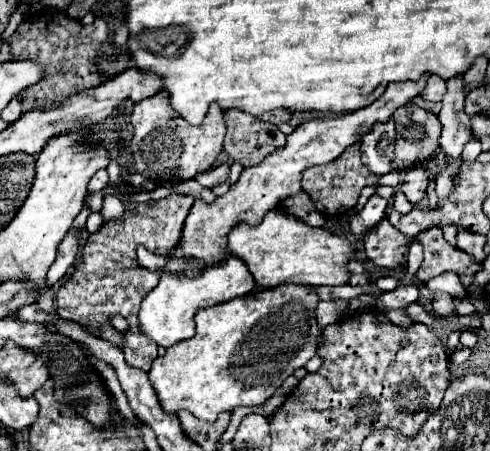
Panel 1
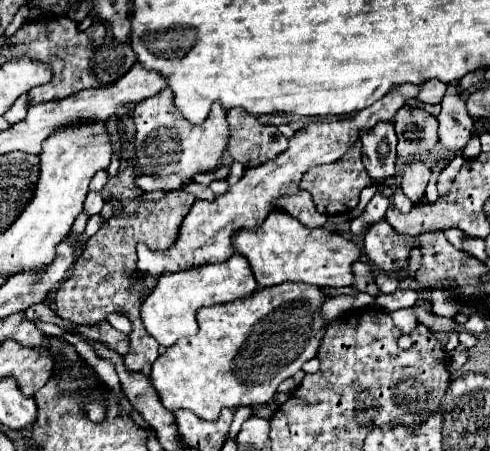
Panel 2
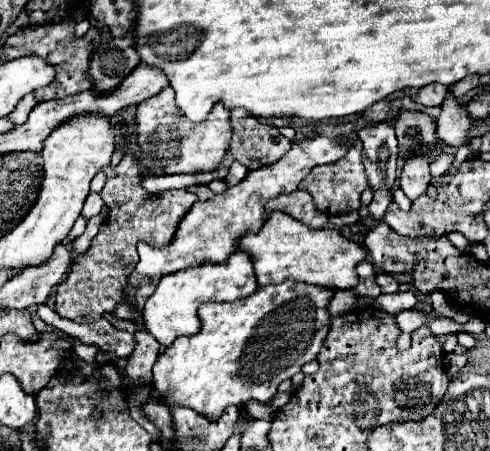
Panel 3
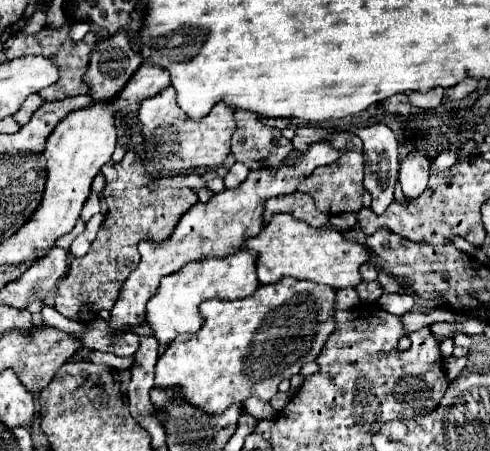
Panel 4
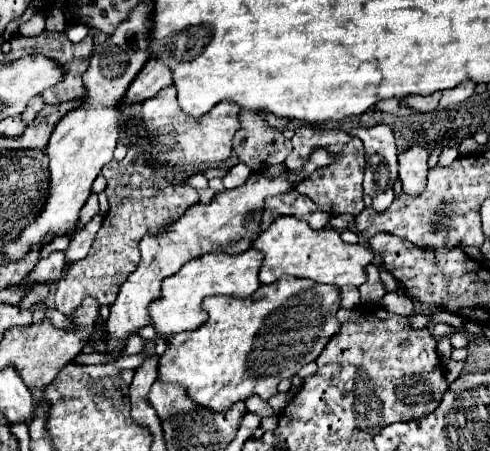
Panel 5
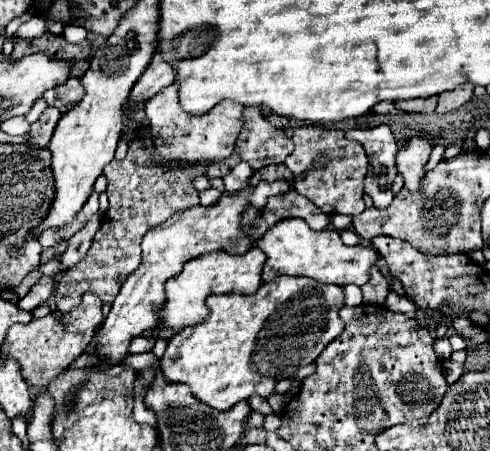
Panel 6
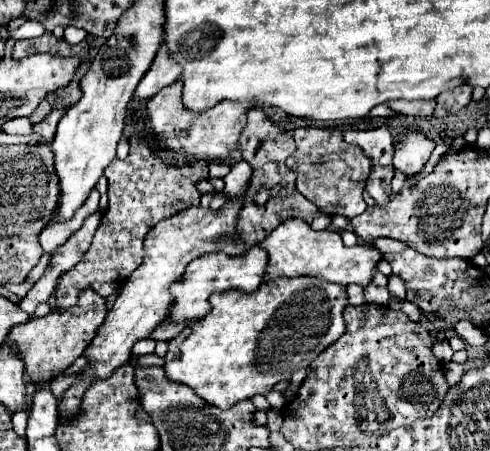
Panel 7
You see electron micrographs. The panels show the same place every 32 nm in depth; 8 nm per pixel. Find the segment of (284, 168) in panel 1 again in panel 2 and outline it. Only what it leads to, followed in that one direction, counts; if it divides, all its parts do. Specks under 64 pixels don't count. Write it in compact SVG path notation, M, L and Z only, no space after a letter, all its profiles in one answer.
M400 84L400 88L392 88L388 96L380 98L372 106L340 120L332 122L310 122L308 126L300 128L294 136L288 138L288 150L284 150L276 160L268 160L268 164L260 164L256 168L246 168L244 176L228 188L226 194L218 196L214 202L196 200L188 216L184 218L180 226L178 240L172 248L166 252L152 252L148 246L138 246L138 270L150 272L152 276L160 276L164 272L180 272L186 270L192 264L216 264L228 260L234 250L230 244L230 236L240 228L258 228L268 212L274 208L274 202L282 196L296 194L300 190L302 174L308 172L312 166L318 164L330 164L336 162L350 146L354 146L356 140L360 140L360 134L368 132L376 122L388 122L394 118L396 110L404 106L406 100L416 98L416 92L422 84Z

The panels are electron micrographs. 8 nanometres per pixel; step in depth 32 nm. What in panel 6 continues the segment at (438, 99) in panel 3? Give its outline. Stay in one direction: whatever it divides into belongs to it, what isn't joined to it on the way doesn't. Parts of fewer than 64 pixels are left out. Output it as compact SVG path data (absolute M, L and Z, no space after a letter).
M430 96L430 98L416 98L416 100L398 100L396 108L406 110L406 112L422 112L422 114L432 114L436 110L438 104L438 96Z

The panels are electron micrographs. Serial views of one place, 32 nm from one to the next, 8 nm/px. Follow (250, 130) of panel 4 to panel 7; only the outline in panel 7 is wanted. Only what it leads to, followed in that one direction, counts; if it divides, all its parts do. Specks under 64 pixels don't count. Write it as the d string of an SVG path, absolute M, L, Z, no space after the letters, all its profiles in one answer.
M254 106L246 112L246 128L240 134L240 154L256 170L268 162L284 162L296 144L282 128L274 126L262 108Z

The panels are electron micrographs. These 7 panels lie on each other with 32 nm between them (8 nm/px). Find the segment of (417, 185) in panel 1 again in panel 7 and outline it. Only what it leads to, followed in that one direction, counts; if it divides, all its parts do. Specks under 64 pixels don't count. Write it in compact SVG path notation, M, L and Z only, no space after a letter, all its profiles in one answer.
M408 132L398 136L394 144L396 144L394 168L406 174L408 184L416 184L418 182L416 176L422 172L424 164L428 162L434 150L434 142L420 132Z

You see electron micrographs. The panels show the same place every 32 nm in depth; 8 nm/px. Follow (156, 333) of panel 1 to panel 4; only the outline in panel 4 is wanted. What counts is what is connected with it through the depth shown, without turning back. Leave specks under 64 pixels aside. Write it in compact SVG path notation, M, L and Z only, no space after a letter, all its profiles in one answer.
M240 250L222 260L204 258L200 262L190 262L180 272L164 276L158 292L146 304L146 324L152 328L154 338L162 346L168 346L178 334L192 334L200 330L202 326L202 316L198 312L200 302L208 298L238 300L252 296L256 288L258 288L256 254L250 250Z

